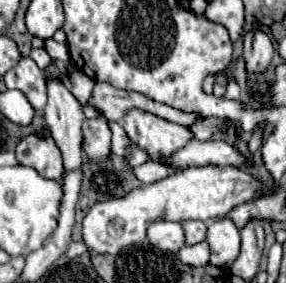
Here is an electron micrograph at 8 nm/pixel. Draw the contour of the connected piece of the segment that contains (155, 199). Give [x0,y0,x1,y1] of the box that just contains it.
[83,167,263,255]

